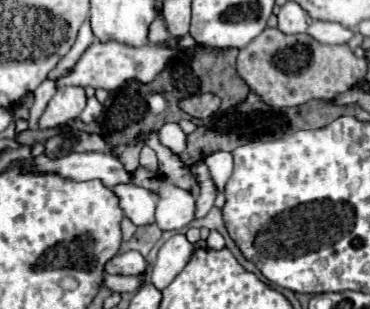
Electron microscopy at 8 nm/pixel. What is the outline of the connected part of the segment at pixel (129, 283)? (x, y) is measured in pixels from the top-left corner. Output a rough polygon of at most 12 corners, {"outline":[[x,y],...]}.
{"outline":[[112,277],[102,285],[110,291],[134,291],[146,277]]}

